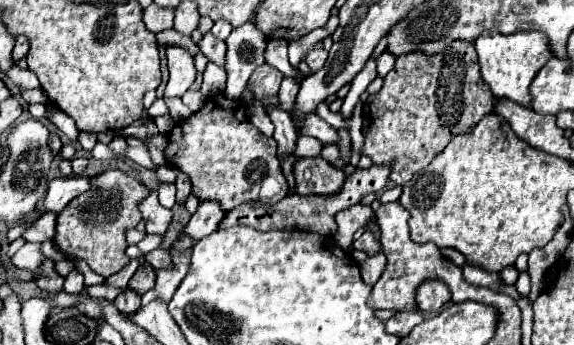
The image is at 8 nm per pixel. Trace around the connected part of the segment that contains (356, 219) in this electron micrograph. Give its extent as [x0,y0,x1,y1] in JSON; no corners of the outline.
[335,205,376,251]

